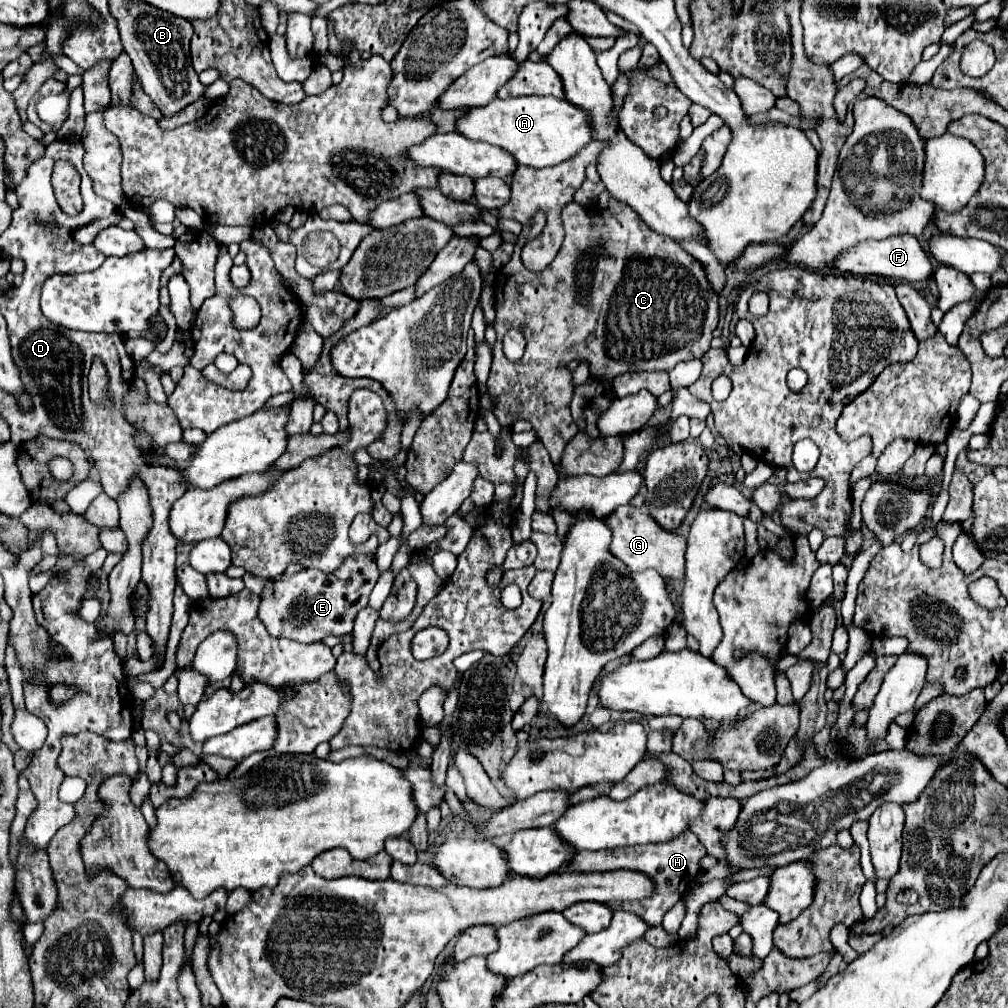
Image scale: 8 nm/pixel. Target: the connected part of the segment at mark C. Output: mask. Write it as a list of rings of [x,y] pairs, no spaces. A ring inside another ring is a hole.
[[[603,191],[591,207],[571,201],[561,209],[561,219],[565,227],[565,241],[551,265],[547,265],[541,273],[533,273],[523,267],[519,257],[521,247],[529,239],[535,239],[545,225],[545,213],[537,211],[531,221],[523,225],[511,261],[495,273],[493,289],[497,319],[493,327],[497,343],[493,347],[493,367],[487,383],[493,397],[497,397],[493,413],[501,427],[511,427],[519,419],[531,421],[553,463],[559,461],[559,453],[563,453],[563,445],[571,441],[571,435],[577,433],[570,411],[574,387],[572,371],[565,366],[569,361],[585,361],[591,375],[597,379],[613,379],[623,371],[671,371],[681,361],[699,359],[711,347],[713,331],[719,323],[719,297],[711,293],[711,285],[703,279],[699,263],[677,243],[647,227],[629,205]],[[663,313],[667,315],[669,325],[663,325]],[[509,329],[519,329],[527,339],[525,355],[515,363],[503,355],[501,345],[503,335]]]

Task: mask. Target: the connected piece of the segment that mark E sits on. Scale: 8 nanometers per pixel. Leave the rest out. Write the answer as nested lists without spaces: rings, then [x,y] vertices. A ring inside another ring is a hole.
[[[361,553],[349,555],[333,573],[305,569],[293,577],[279,575],[265,583],[257,615],[273,637],[287,637],[299,643],[315,643],[327,635],[343,637],[353,631],[353,621],[369,603],[369,595],[377,579],[379,569],[375,557]]]

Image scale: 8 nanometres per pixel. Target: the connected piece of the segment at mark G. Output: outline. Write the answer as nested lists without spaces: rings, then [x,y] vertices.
[[[623,505],[615,511],[611,511],[603,521],[613,533],[609,551],[617,559],[621,559],[631,571],[655,569],[667,581],[683,579],[683,573],[685,573],[685,557],[683,555],[685,555],[685,547],[687,547],[687,541],[683,535],[667,533],[665,529],[659,529],[659,525],[655,525],[655,521],[651,521],[651,515],[647,511],[641,511],[633,505]]]

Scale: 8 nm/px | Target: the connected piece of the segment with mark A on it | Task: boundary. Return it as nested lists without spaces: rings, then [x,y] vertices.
[[[555,97],[493,99],[483,107],[467,109],[467,113],[455,121],[455,127],[463,137],[501,147],[513,155],[517,165],[535,169],[557,165],[573,157],[591,139],[587,117],[583,117],[575,105],[567,105],[565,99]]]

